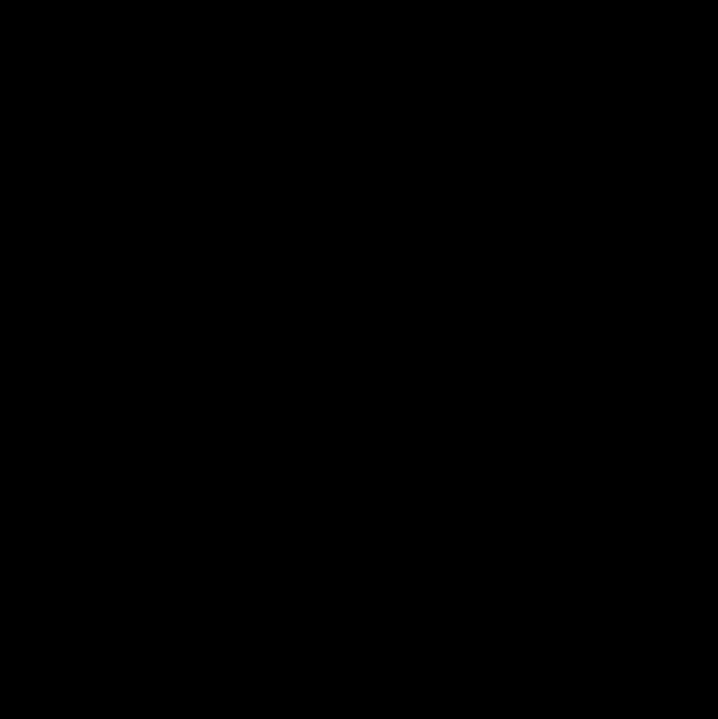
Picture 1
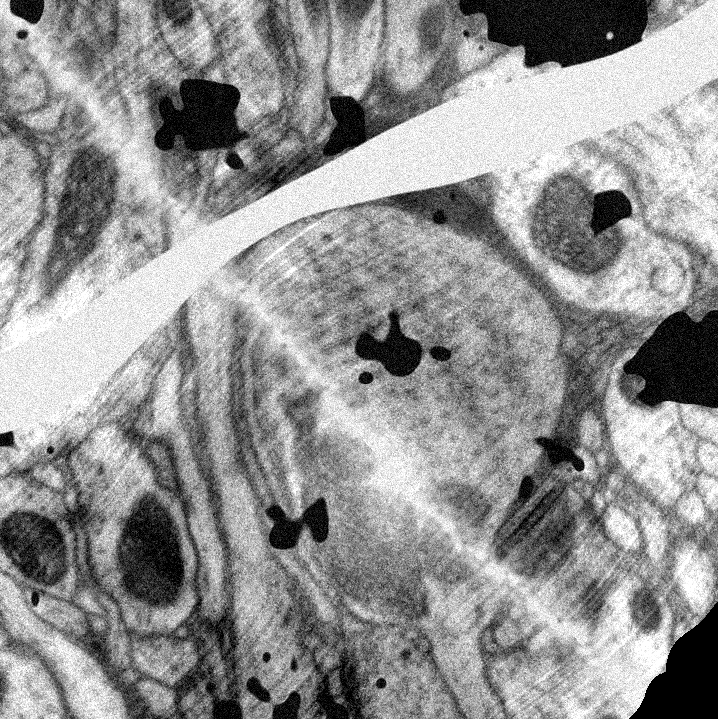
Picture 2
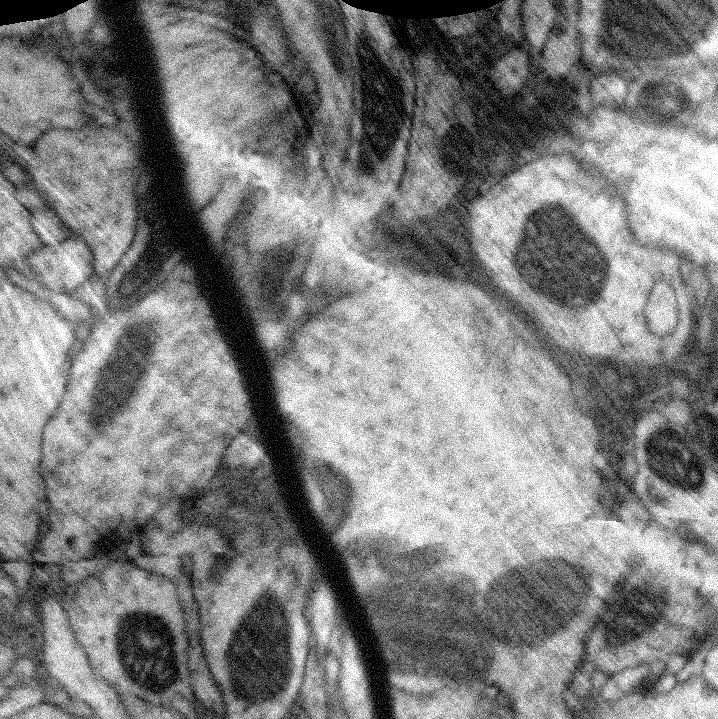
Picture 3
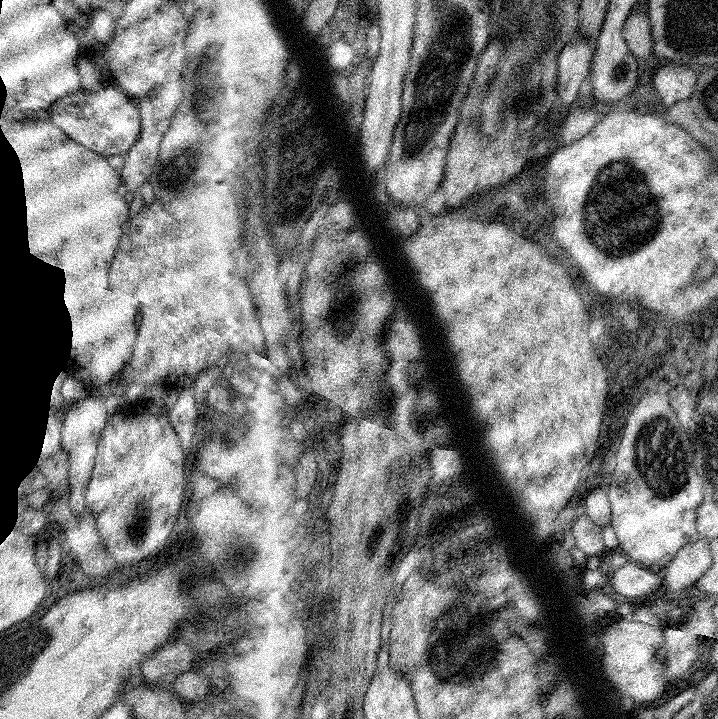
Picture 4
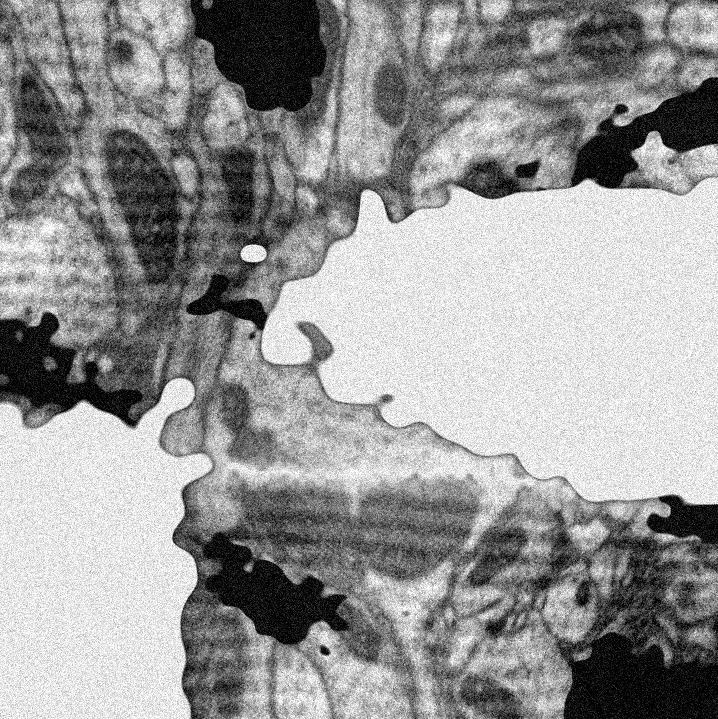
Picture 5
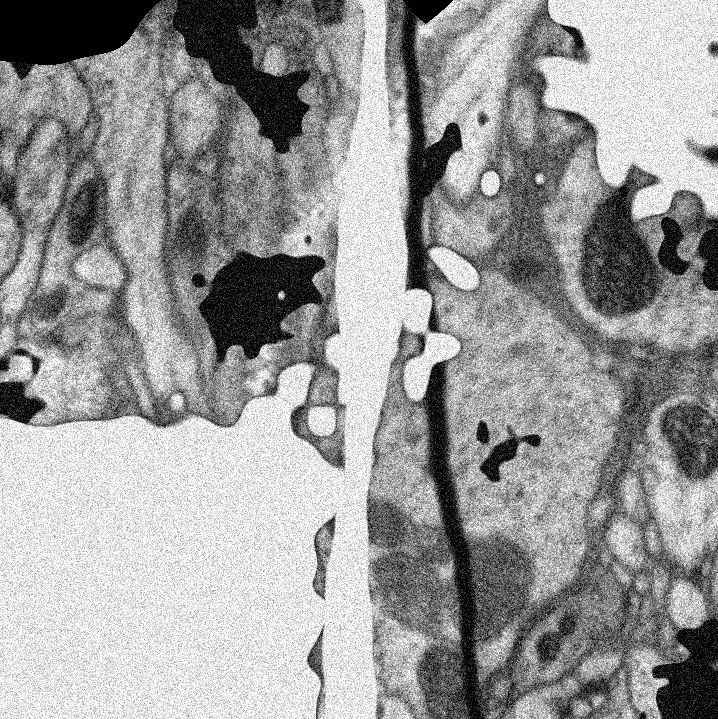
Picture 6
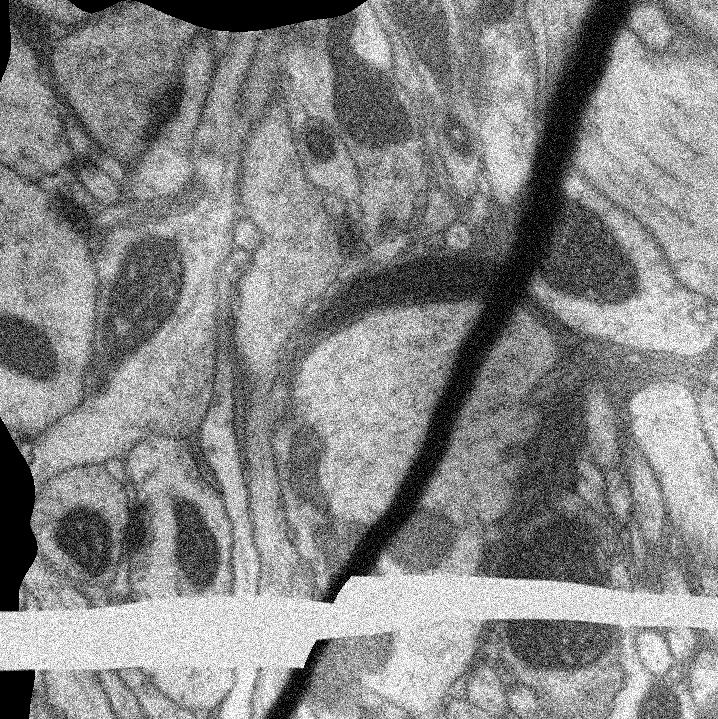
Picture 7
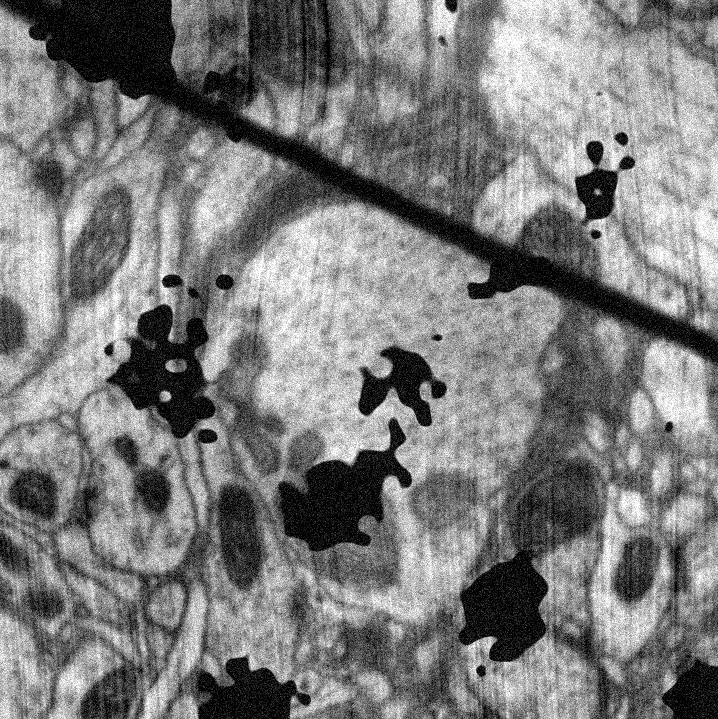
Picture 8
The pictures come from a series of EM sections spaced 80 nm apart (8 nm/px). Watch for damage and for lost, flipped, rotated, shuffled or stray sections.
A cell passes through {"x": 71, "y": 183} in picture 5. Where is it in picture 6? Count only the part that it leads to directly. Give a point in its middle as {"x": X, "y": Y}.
{"x": 96, "y": 264}

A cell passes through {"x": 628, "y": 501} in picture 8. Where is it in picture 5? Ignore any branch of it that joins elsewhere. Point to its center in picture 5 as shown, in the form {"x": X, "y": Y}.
{"x": 588, "y": 538}

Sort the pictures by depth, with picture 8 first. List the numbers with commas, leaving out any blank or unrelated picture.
8, 7, 2, 3, 5, 4, 6

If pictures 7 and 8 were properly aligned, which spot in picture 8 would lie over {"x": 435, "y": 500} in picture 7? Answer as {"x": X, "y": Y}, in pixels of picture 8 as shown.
{"x": 471, "y": 458}

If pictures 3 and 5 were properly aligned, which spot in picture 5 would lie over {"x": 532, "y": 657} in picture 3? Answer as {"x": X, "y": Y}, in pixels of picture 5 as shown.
{"x": 405, "y": 586}

